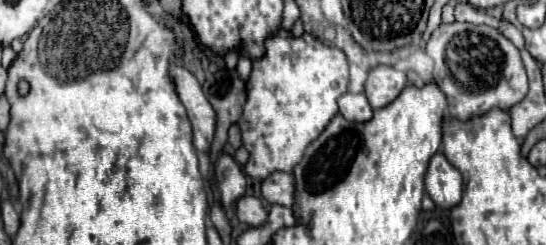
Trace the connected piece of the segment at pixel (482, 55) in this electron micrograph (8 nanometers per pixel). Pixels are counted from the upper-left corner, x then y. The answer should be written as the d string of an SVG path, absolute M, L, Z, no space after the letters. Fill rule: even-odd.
M459 22L441 24L431 34L425 50L435 62L433 80L445 92L449 102L447 116L453 120L467 122L475 116L487 114L491 108L499 108L507 112L527 96L527 74L525 74L519 50L491 26L475 26L475 24L459 24Z

